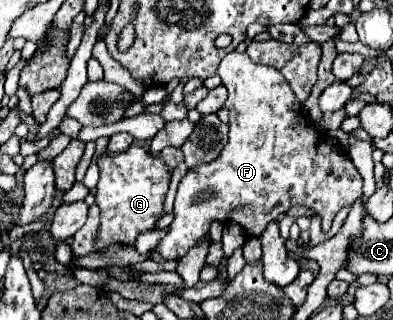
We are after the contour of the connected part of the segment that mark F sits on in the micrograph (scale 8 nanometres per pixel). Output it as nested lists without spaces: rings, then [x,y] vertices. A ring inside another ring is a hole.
[[[230,52],[218,64],[216,74],[222,78],[222,84],[228,90],[228,100],[224,104],[230,110],[228,144],[216,160],[190,168],[180,180],[174,204],[174,222],[158,244],[162,258],[182,258],[192,246],[198,244],[200,238],[208,238],[208,226],[212,222],[232,222],[238,224],[246,236],[260,236],[272,220],[276,220],[280,214],[286,214],[286,210],[296,204],[312,208],[322,218],[322,230],[328,232],[336,212],[354,204],[362,196],[362,176],[358,174],[348,154],[336,152],[332,142],[324,140],[326,134],[318,132],[316,126],[302,116],[302,106],[296,94],[290,90],[286,78],[276,68],[256,64],[246,54]]]

